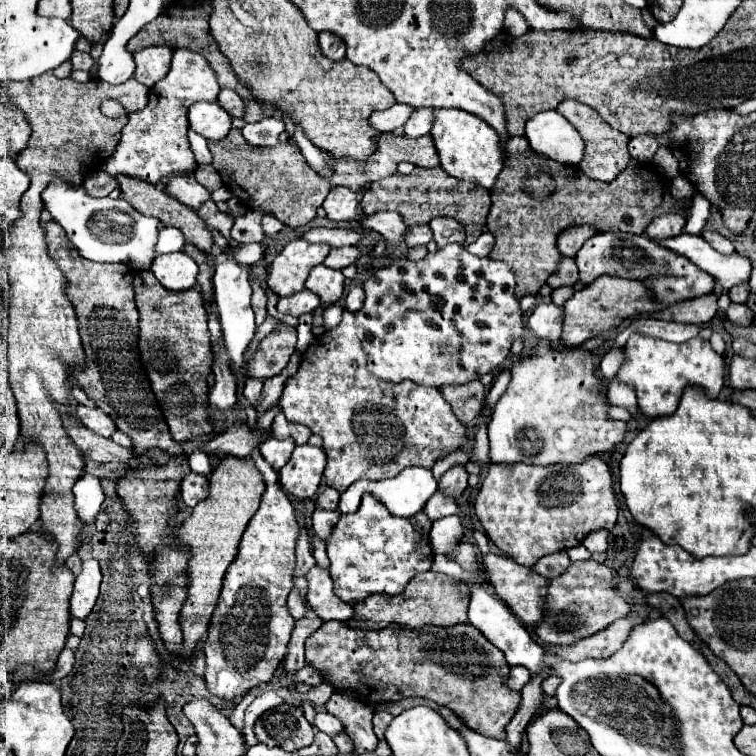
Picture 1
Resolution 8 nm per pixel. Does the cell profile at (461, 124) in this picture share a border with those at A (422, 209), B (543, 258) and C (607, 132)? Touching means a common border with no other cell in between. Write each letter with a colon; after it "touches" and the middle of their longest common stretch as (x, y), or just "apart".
A: touches (463, 180)
B: touches (502, 167)
C: apart

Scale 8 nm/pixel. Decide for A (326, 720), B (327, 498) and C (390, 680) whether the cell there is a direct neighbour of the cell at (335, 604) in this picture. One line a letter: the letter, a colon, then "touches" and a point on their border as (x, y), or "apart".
A: apart
B: apart
C: touches (334, 619)

